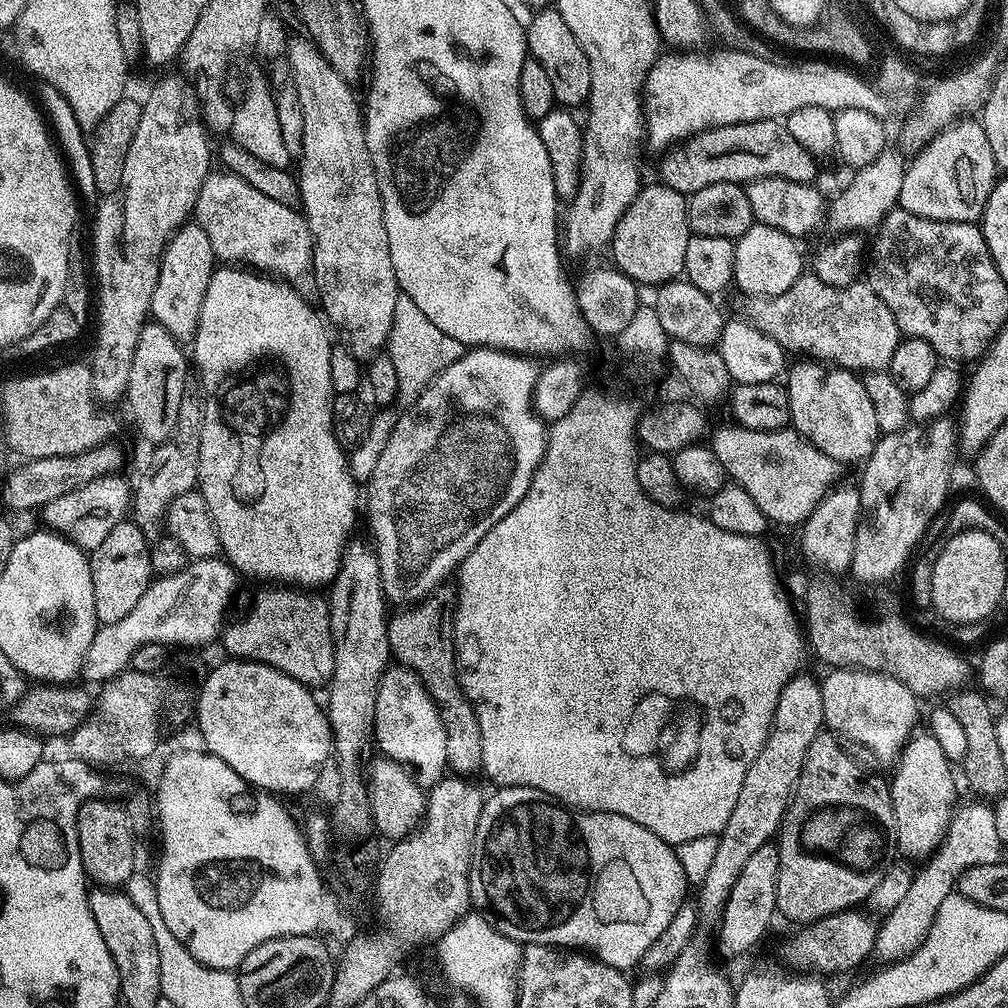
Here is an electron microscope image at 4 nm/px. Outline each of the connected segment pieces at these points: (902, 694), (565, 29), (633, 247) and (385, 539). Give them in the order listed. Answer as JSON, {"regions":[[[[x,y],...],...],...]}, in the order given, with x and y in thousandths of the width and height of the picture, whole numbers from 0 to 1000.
{"regions":[[[[831,663],[822,668],[821,672],[813,675],[815,708],[818,719],[830,731],[854,738],[859,745],[866,746],[877,758],[883,757],[882,759],[884,759],[886,756],[892,755],[898,739],[910,725],[909,698],[911,698],[911,691],[899,681],[895,681],[895,677],[874,667],[855,667],[852,663]]],[[[551,6],[535,9],[528,21],[523,21],[522,35],[524,38],[524,51],[527,59],[533,60],[542,69],[546,77],[546,85],[550,85],[550,97],[553,104],[563,109],[571,109],[578,104],[586,93],[585,66],[582,56],[562,21]]],[[[657,181],[640,182],[617,212],[605,239],[606,261],[632,283],[654,284],[679,274],[681,240],[685,233],[680,191]]],[[[469,345],[461,348],[460,353],[454,355],[448,362],[442,363],[430,377],[423,382],[422,387],[407,402],[404,402],[394,412],[393,422],[387,431],[386,438],[379,444],[371,466],[363,479],[365,485],[365,528],[369,531],[367,535],[368,543],[371,545],[374,554],[374,563],[377,566],[378,583],[381,586],[382,596],[395,601],[409,601],[414,597],[428,592],[429,587],[444,570],[451,568],[466,546],[474,542],[477,534],[484,529],[486,522],[490,522],[522,490],[526,482],[528,472],[532,468],[532,463],[538,458],[540,453],[540,438],[542,436],[542,421],[528,407],[528,384],[532,381],[534,365],[527,356],[511,352],[507,349],[495,349],[493,345]]]]}

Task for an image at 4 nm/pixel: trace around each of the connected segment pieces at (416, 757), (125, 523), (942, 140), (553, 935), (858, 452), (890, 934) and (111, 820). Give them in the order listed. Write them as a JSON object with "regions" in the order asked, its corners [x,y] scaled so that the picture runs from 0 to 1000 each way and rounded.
{"regions":[[[[386,661],[381,667],[375,681],[375,692],[371,696],[371,738],[378,742],[380,749],[387,754],[404,760],[409,771],[415,776],[415,780],[422,784],[428,784],[435,775],[441,773],[445,765],[442,756],[442,730],[437,712],[437,704],[430,697],[421,679],[405,663]]],[[[124,514],[105,530],[101,542],[94,544],[89,550],[91,576],[93,577],[93,605],[99,619],[121,617],[133,601],[145,589],[147,580],[153,572],[149,562],[149,537],[141,530],[137,521]]],[[[968,117],[948,119],[940,127],[935,128],[929,136],[912,152],[904,156],[898,166],[895,177],[895,192],[892,205],[903,212],[911,212],[915,216],[927,216],[931,220],[950,220],[967,222],[976,213],[976,205],[990,178],[990,168],[982,149],[981,138],[975,122]]],[[[497,782],[491,783],[489,790],[485,789],[480,796],[480,803],[474,812],[474,823],[470,823],[470,839],[468,840],[468,866],[464,868],[466,875],[466,891],[468,901],[475,905],[492,920],[502,931],[521,938],[528,936],[552,938],[555,940],[578,942],[586,946],[597,955],[604,956],[614,962],[624,962],[638,953],[641,942],[649,938],[649,931],[665,919],[665,911],[673,907],[673,903],[680,897],[679,889],[685,884],[682,871],[677,867],[677,855],[673,855],[671,842],[663,837],[653,827],[641,823],[633,815],[625,815],[617,808],[604,806],[581,806],[563,801],[543,790],[538,784],[529,782]]],[[[801,355],[780,369],[785,424],[805,438],[815,450],[823,450],[834,462],[860,456],[874,435],[867,402],[859,391],[856,376],[839,365],[822,363]]],[[[968,797],[972,798],[960,798],[945,809],[933,840],[912,858],[913,865],[911,861],[895,895],[891,895],[891,899],[887,899],[887,903],[883,903],[883,907],[872,914],[867,948],[877,952],[873,954],[878,957],[898,952],[904,944],[911,942],[911,938],[915,938],[931,907],[931,899],[935,899],[936,893],[947,882],[954,863],[971,857],[993,856],[992,821],[988,818],[988,810],[980,803],[983,801],[979,797]]],[[[104,792],[84,794],[77,804],[75,822],[77,823],[77,839],[81,847],[81,859],[84,870],[92,878],[112,883],[123,879],[131,865],[136,864],[135,838],[137,833],[129,823],[129,816],[122,801],[117,797],[110,798]]]]}

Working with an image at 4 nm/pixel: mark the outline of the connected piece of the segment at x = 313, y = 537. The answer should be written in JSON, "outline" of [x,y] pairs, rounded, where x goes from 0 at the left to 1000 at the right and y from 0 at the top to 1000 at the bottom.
{"outline":[[[218,264],[211,270],[208,276],[208,284],[204,284],[204,296],[200,300],[200,312],[196,319],[196,327],[194,328],[194,335],[192,344],[194,344],[194,357],[192,353],[192,365],[199,369],[202,373],[218,373],[218,378],[214,381],[214,386],[211,387],[202,399],[202,414],[200,415],[200,442],[196,446],[196,486],[200,490],[200,494],[204,498],[204,502],[208,506],[208,514],[214,523],[216,530],[216,538],[218,539],[218,548],[221,555],[225,556],[239,572],[251,571],[254,575],[271,575],[271,580],[274,581],[289,581],[294,585],[313,585],[316,579],[321,581],[328,580],[330,573],[335,569],[337,564],[337,555],[341,553],[341,545],[347,539],[347,533],[350,531],[349,523],[353,520],[353,485],[355,479],[349,473],[349,468],[346,464],[346,453],[343,451],[342,445],[337,443],[337,439],[333,437],[333,432],[329,426],[329,380],[327,379],[327,347],[331,344],[330,338],[325,338],[325,329],[321,326],[323,317],[316,309],[313,310],[305,302],[303,295],[299,291],[294,290],[282,279],[273,277],[265,272],[255,272],[250,268],[243,268],[238,264]]]}

